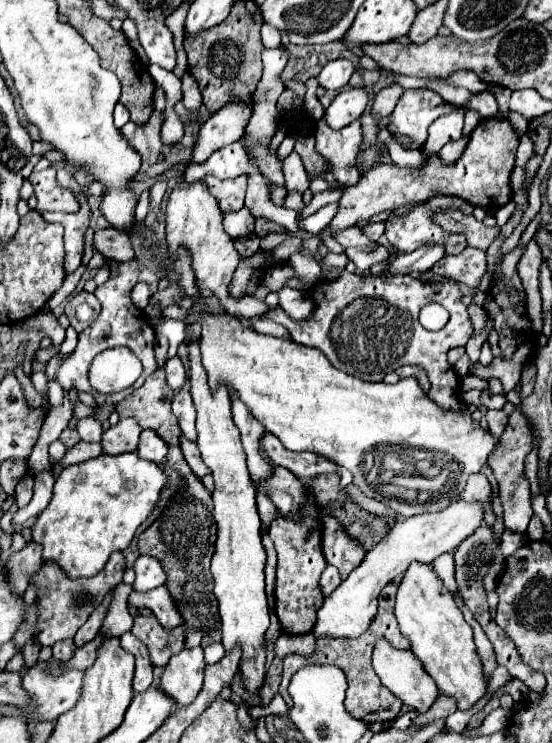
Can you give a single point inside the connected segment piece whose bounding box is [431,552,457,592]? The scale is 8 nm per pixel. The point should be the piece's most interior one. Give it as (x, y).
(444, 566)

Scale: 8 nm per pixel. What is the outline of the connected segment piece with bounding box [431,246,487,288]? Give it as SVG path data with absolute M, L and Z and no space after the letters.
M467 246L465 252L457 254L457 256L443 256L431 270L437 274L453 276L459 282L465 282L467 286L477 288L481 278L487 272L485 252L479 248Z

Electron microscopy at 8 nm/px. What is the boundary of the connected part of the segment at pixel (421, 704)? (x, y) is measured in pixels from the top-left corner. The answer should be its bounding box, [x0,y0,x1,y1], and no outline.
[373,638,439,712]

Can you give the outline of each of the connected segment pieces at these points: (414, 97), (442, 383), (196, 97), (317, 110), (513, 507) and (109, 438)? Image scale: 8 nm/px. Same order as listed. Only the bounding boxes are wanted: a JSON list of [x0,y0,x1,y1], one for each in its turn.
[[387,90,453,148],[267,272,473,408],[181,74,203,114],[304,78,325,120],[491,410,533,532],[103,418,143,454]]

